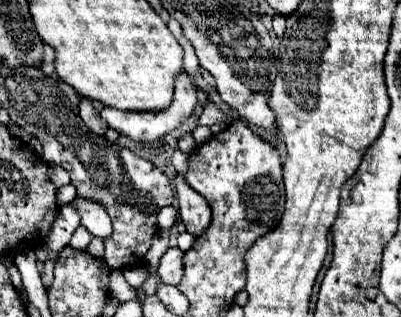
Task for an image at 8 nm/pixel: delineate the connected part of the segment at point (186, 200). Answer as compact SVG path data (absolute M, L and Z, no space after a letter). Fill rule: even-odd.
M184 175L174 177L176 191L178 191L178 215L180 221L186 225L186 231L192 235L200 235L206 225L210 223L210 205L204 201L200 193L196 193L186 181Z

